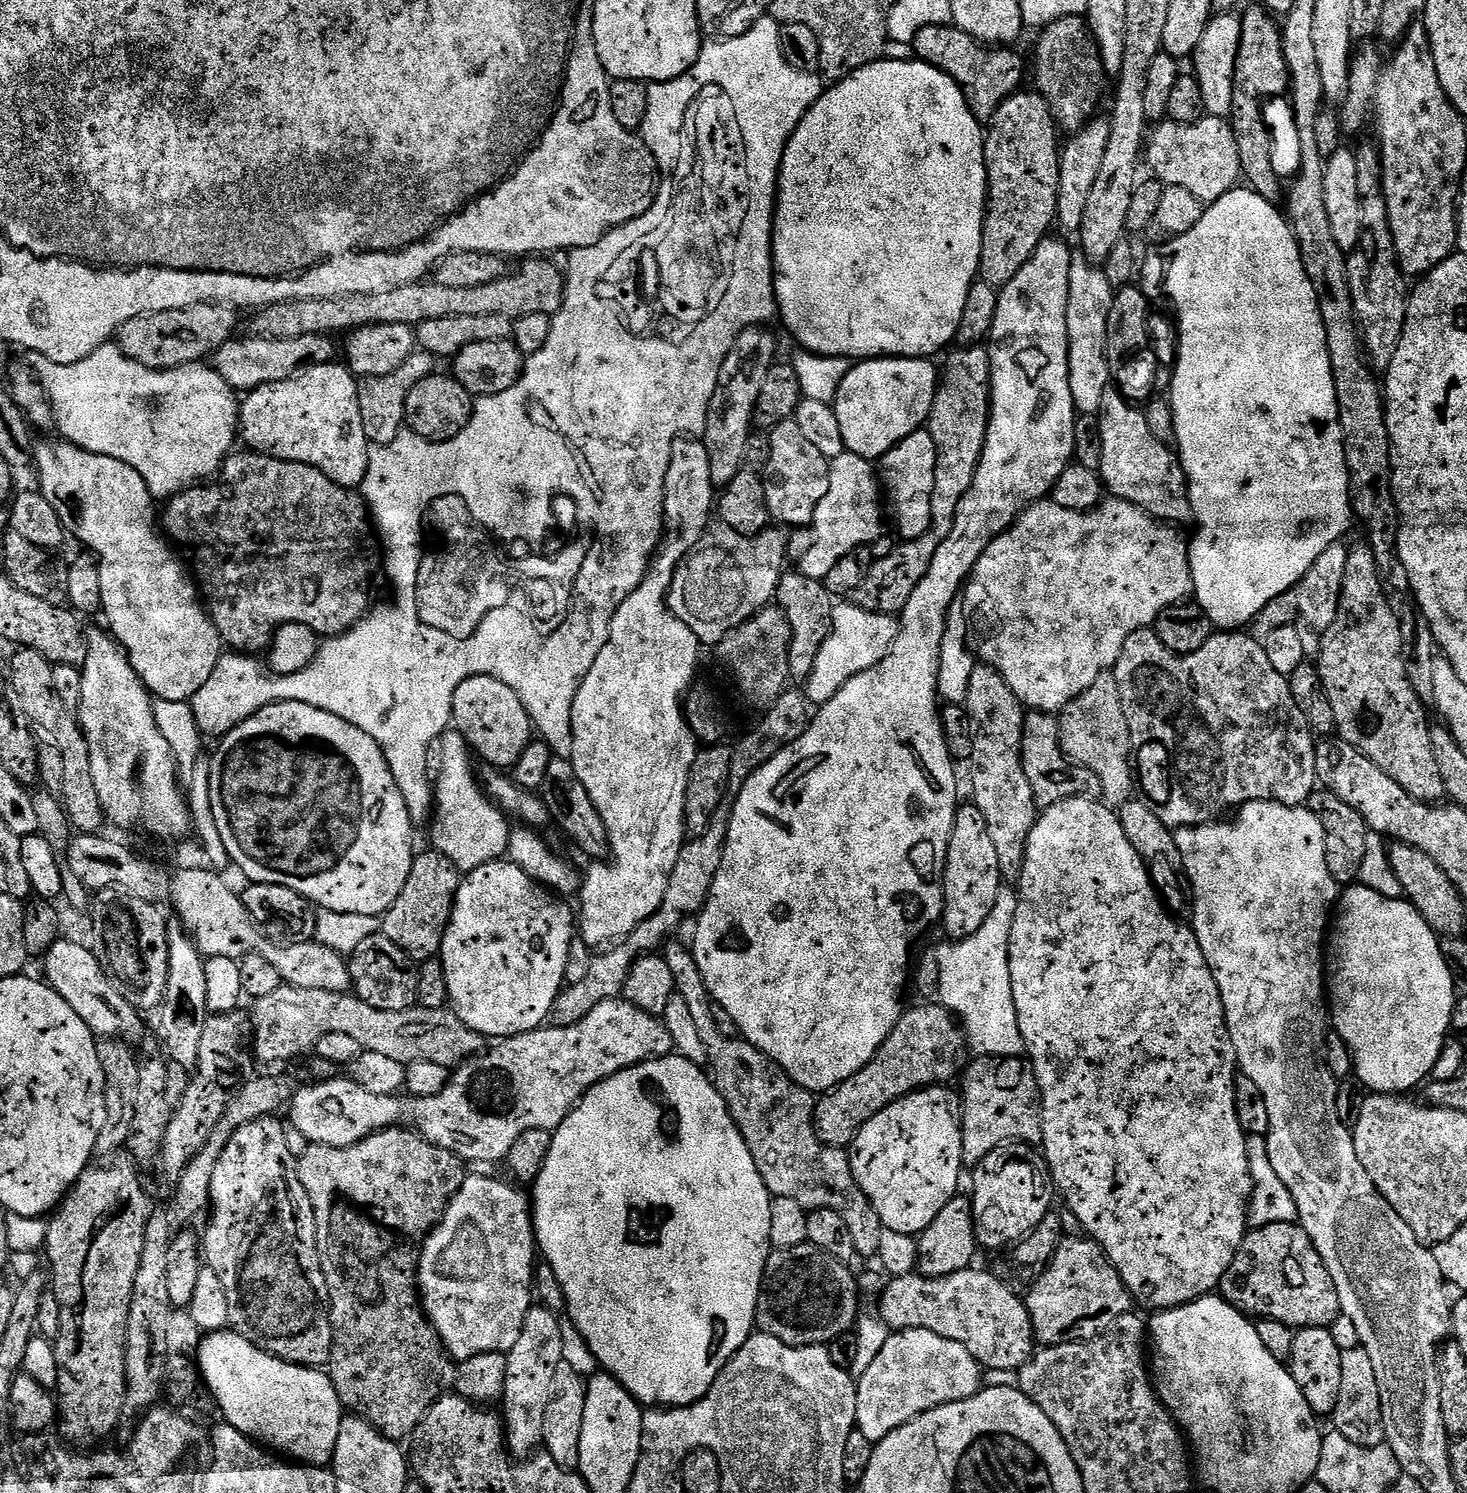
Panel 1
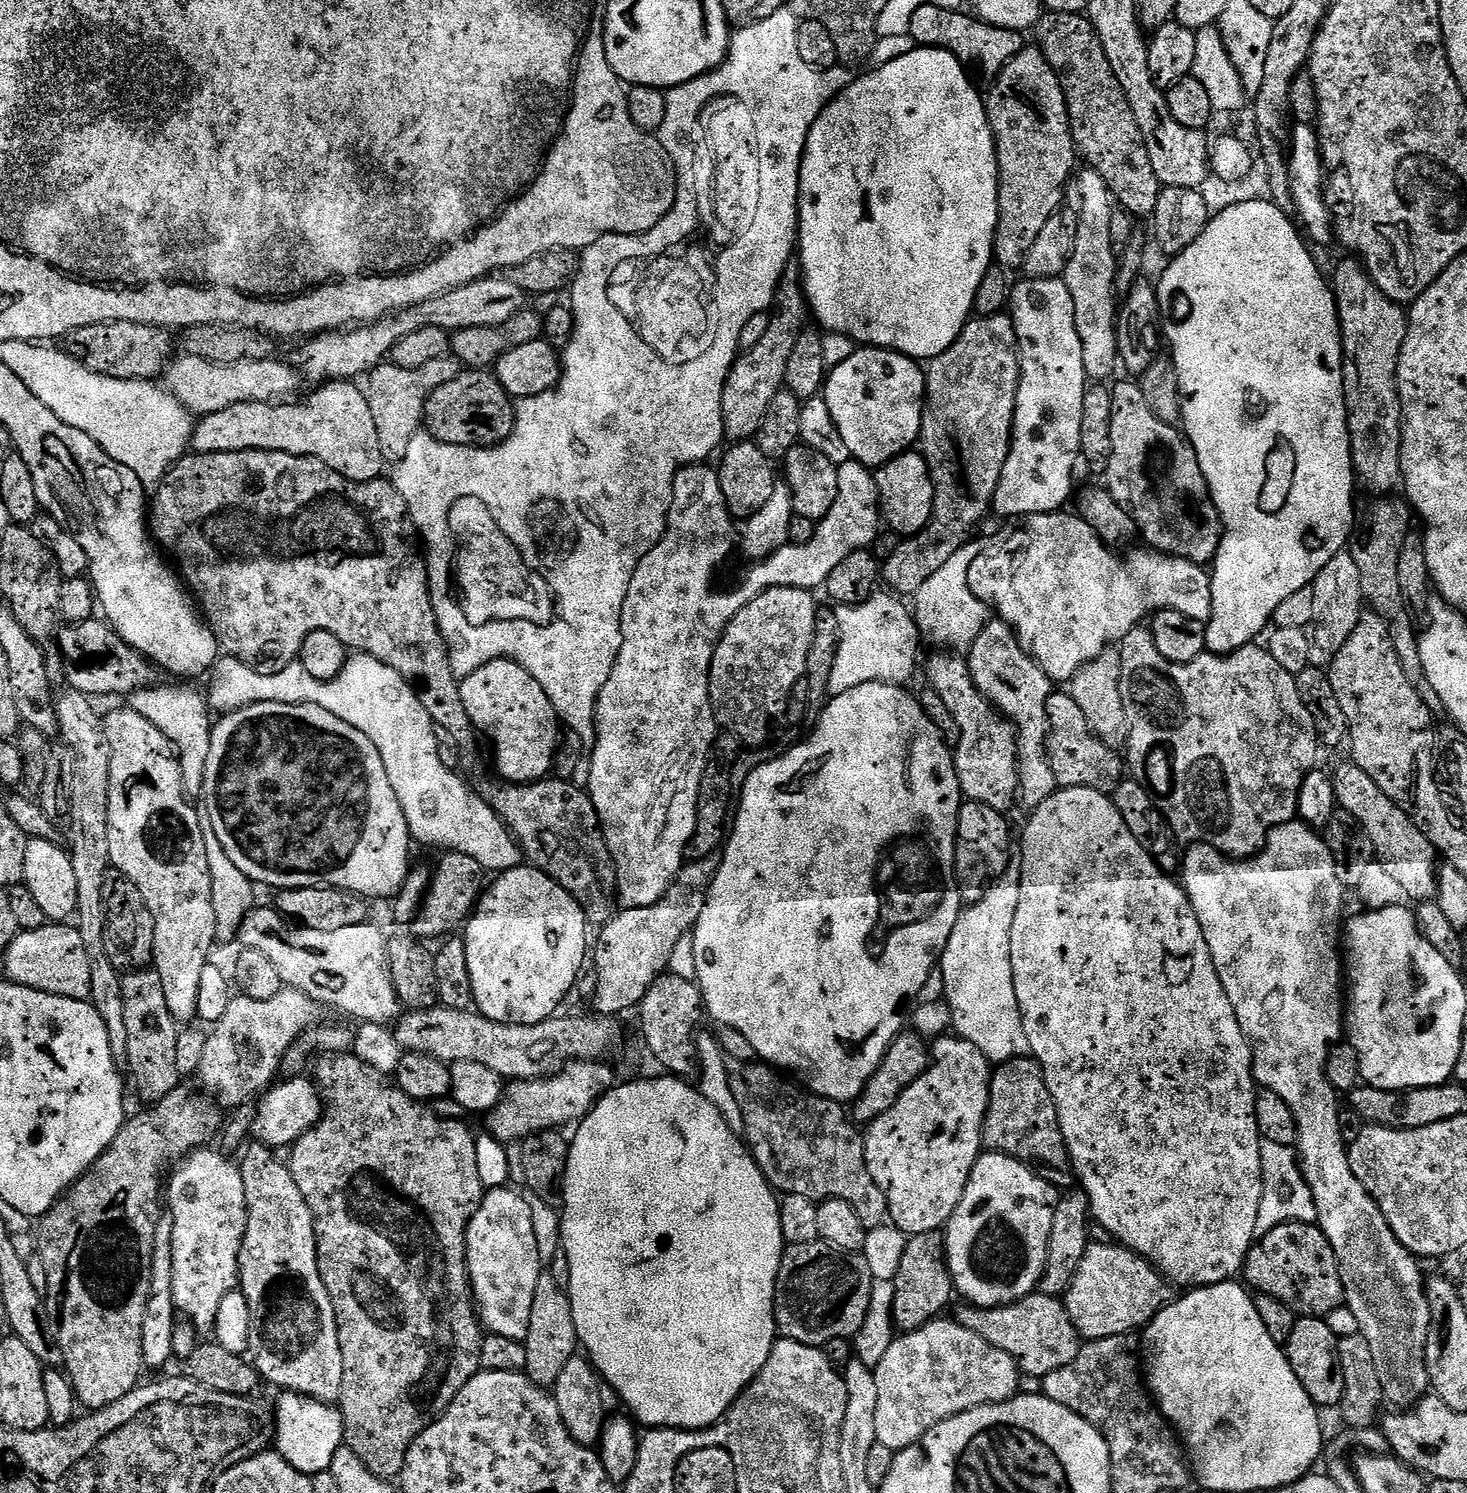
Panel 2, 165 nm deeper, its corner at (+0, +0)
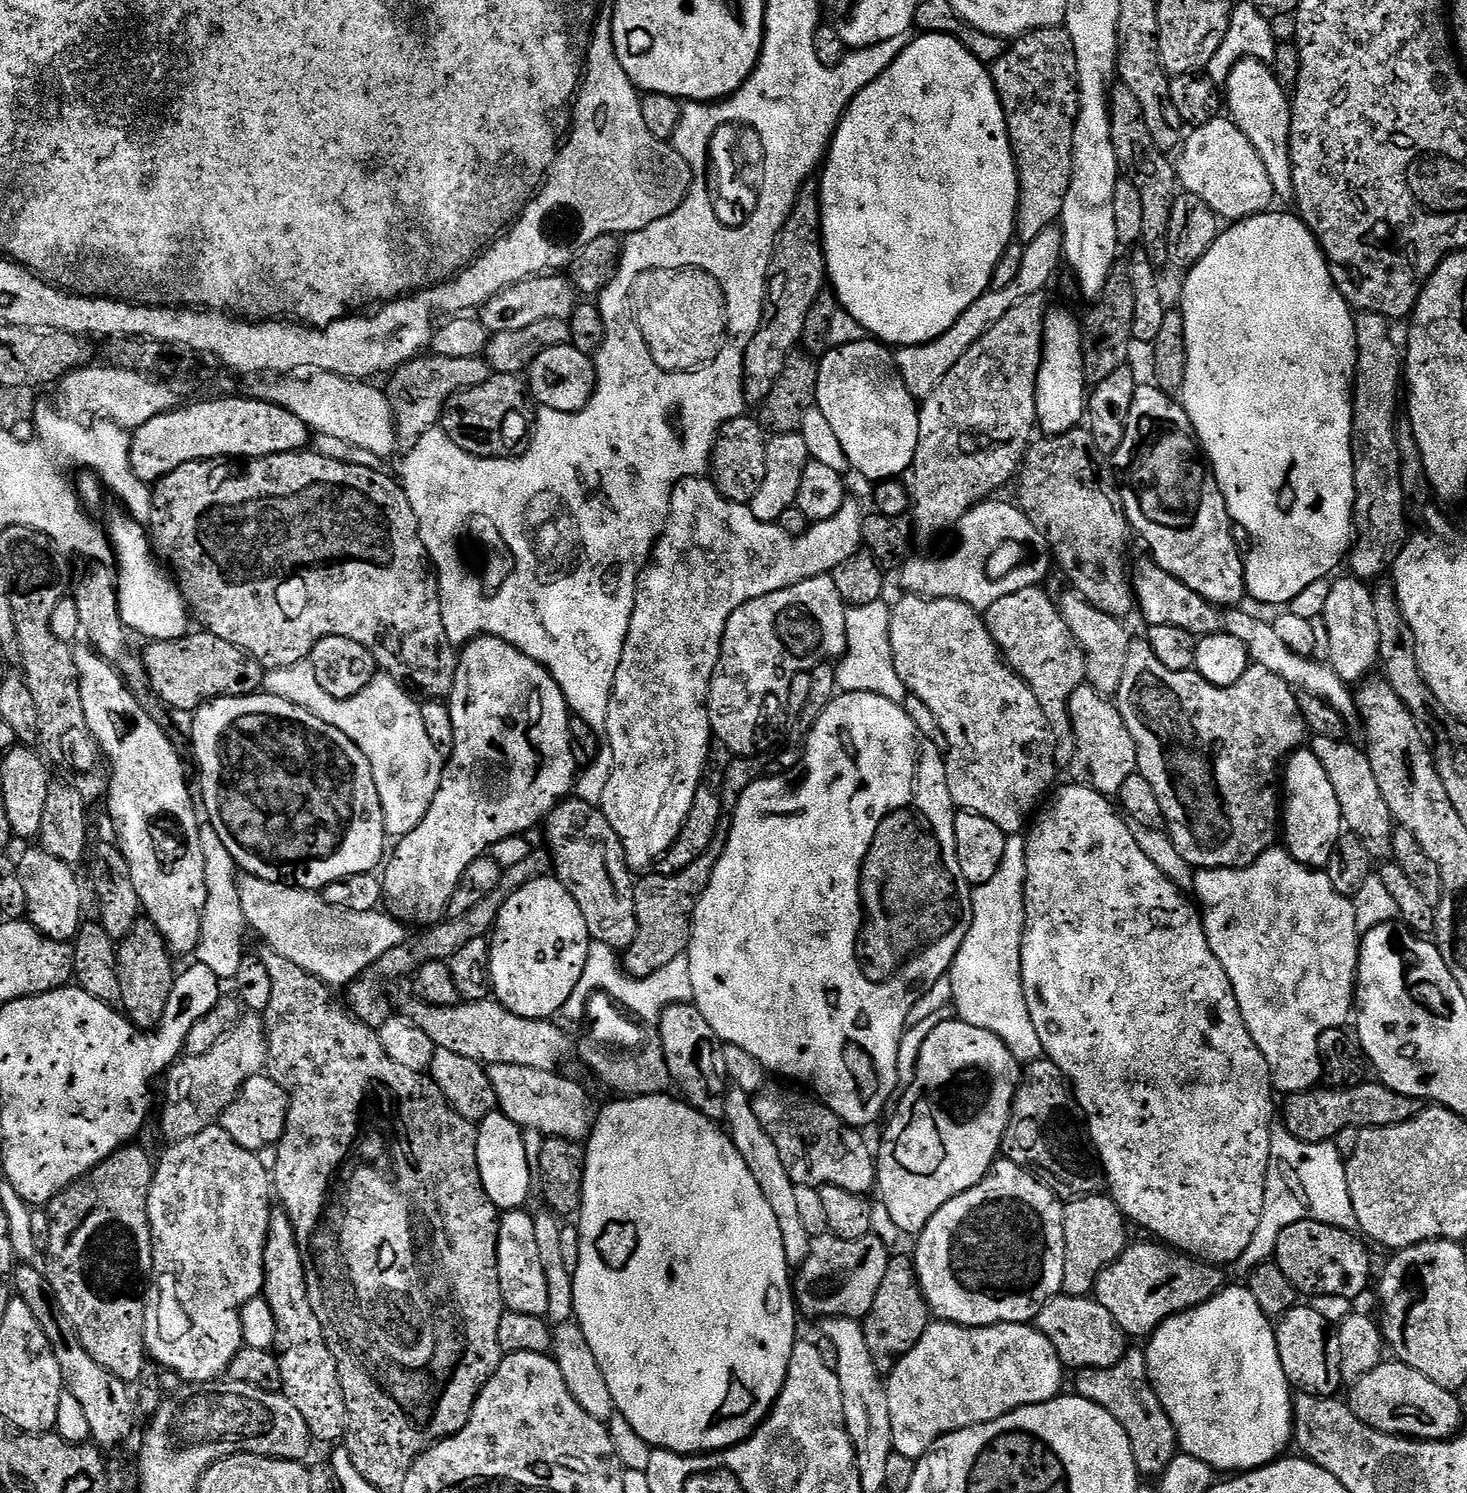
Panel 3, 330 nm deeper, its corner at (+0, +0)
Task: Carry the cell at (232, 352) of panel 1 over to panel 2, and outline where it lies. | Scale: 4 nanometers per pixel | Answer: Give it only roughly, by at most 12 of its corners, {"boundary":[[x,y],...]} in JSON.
{"boundary":[[489,274],[385,320],[305,339],[307,383],[352,382],[414,330],[502,326],[526,293]]}

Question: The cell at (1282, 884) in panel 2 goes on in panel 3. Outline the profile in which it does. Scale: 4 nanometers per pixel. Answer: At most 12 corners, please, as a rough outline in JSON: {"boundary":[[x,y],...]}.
{"boundary":[[1268,848],[1194,900],[1280,1094],[1322,1080],[1362,933]]}

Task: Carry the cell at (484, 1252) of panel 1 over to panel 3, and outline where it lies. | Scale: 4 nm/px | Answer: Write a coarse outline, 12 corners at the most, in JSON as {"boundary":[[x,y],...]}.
{"boundary":[[500,1217],[496,1258],[509,1312],[547,1317],[534,1219]]}

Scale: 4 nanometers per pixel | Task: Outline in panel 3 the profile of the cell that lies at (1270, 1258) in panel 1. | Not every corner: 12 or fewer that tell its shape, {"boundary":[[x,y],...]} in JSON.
{"boundary":[[1303,1220],[1274,1262],[1305,1297],[1356,1302],[1372,1280],[1356,1232]]}

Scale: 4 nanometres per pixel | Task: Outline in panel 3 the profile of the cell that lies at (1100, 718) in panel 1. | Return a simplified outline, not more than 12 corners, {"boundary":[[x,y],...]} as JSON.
{"boundary":[[1068,590],[1058,600],[1086,680],[1112,698],[1133,637]]}

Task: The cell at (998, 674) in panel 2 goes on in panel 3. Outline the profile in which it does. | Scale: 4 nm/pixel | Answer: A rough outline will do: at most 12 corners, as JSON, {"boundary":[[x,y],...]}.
{"boundary":[[1037,586],[982,615],[1054,741],[1076,749],[1068,703],[1086,666],[1057,603]]}

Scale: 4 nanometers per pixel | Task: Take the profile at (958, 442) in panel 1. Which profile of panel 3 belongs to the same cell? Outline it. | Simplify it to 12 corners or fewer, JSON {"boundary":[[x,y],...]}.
{"boundary":[[1014,306],[919,405],[922,539],[1013,483],[1038,432],[1044,315]]}

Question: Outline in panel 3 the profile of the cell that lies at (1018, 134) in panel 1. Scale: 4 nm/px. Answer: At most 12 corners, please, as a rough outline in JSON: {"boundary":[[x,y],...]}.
{"boundary":[[1063,26],[991,65],[1016,159],[1016,236],[1059,221],[1078,66]]}

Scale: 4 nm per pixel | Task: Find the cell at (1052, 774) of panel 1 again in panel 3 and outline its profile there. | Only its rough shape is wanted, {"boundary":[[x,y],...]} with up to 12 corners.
{"boundary":[[1070,694],[1071,779],[1109,798],[1136,772],[1136,747],[1111,699]]}

